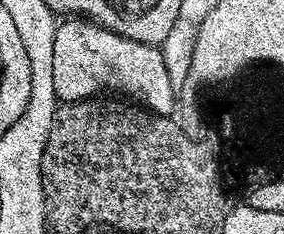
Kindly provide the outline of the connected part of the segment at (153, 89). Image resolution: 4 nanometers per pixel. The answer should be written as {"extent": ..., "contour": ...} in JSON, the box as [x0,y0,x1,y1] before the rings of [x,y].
{"extent":[53,18,176,116],"contour":[[[66,18],[59,23],[53,47],[53,86],[62,102],[88,100],[99,94],[121,94],[159,116],[170,116],[176,108],[176,89],[164,66],[161,47],[124,38],[86,18]]]}

